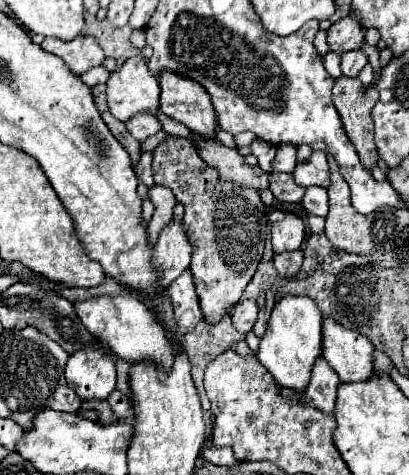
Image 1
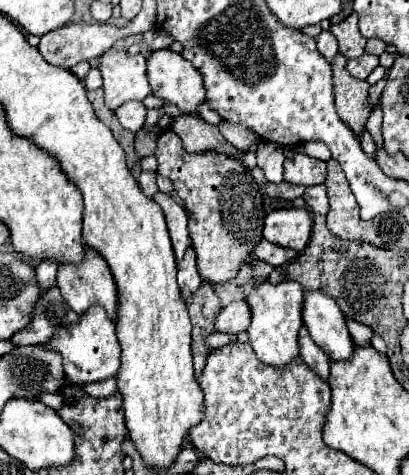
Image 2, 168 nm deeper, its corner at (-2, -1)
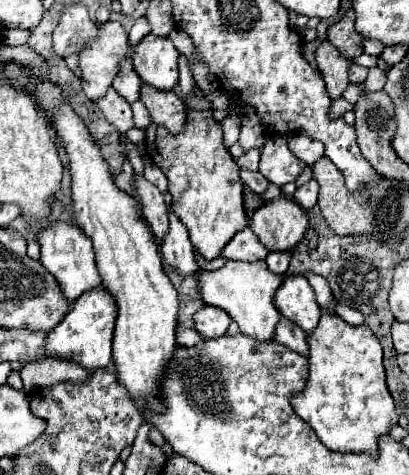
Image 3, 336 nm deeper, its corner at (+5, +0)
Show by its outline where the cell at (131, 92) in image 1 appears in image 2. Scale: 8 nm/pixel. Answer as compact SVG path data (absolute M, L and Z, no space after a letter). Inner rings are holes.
M110 49L100 57L104 103L116 109L126 101L142 101L152 89L146 77L146 57L128 55L126 49Z

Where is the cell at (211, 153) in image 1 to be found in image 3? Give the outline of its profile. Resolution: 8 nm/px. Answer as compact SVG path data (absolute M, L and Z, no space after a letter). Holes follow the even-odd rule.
M141 86L141 102L147 106L155 124L167 128L171 134L179 134L187 124L185 102L175 92L153 90L153 86Z

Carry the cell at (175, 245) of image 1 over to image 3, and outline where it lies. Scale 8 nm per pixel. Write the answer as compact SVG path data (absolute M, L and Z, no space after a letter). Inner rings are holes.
M135 176L135 186L141 198L141 208L145 220L149 220L149 226L155 234L155 238L161 242L169 230L169 208L165 204L163 194L159 192L157 186L147 182L145 178Z

